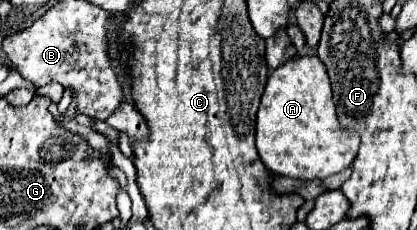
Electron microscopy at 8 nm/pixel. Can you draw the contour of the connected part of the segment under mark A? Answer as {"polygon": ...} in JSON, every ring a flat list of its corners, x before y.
{"polygon":[[316,55,288,59,284,65,276,67,268,75,268,83,256,113,256,149,268,171,304,181,326,179,334,173,340,173,354,161,354,155,358,153,358,143,360,143,358,135,352,137,338,127,330,79,326,75,324,63]]}

